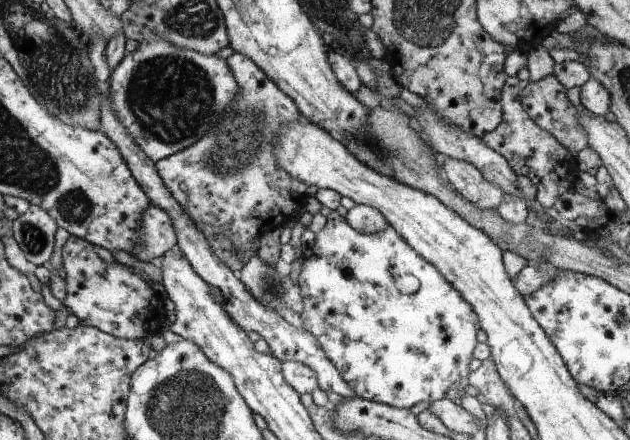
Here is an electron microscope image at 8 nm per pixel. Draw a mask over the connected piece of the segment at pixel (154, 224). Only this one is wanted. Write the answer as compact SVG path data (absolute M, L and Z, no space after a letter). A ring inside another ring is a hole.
M150 205L144 214L138 232L138 244L134 245L131 255L138 261L156 262L176 243L176 233L172 219L161 208Z

